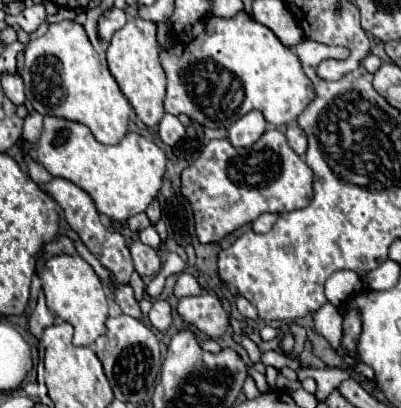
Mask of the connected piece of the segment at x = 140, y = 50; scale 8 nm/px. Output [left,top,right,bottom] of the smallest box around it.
[107,17,165,127]

